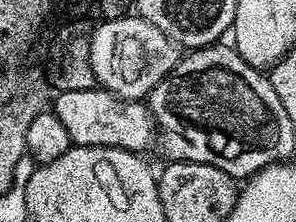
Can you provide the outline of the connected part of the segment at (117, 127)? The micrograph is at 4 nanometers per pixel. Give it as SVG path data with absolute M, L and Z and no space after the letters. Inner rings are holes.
M92 89L81 93L58 92L54 96L53 114L59 118L65 133L69 133L76 147L106 149L109 151L133 151L147 153L157 143L155 116L150 106L143 101L118 99L102 89ZM99 131L107 131L107 137Z

